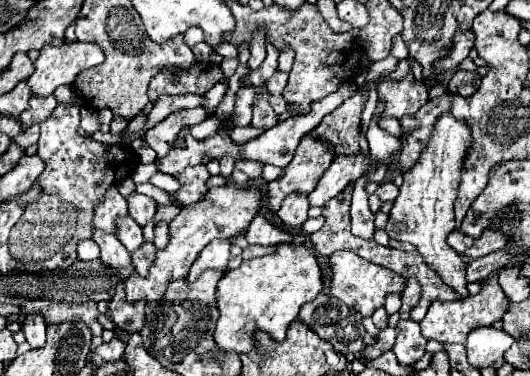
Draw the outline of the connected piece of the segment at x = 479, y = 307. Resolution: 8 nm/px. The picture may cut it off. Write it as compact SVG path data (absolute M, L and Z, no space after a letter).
M490 274L484 284L482 290L476 296L468 296L468 298L460 298L454 302L440 302L434 300L424 316L424 320L420 322L422 328L422 336L428 340L438 340L444 344L466 344L466 336L470 330L480 328L480 326L492 326L496 320L500 320L504 316L504 312L508 310L508 298L502 292L500 284L498 284L498 274Z

